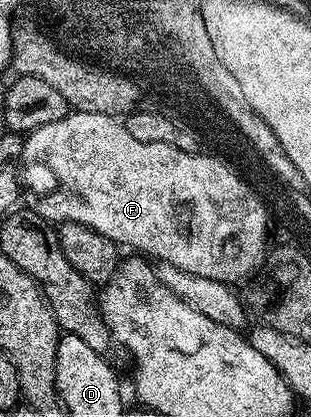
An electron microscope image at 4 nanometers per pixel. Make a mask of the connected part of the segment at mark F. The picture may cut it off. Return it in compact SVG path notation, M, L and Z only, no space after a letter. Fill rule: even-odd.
M69 111L68 115L62 117L58 122L50 122L46 126L38 126L32 132L23 137L24 149L20 152L22 161L22 184L36 195L36 201L30 204L31 211L36 212L46 222L67 222L69 224L81 224L90 230L102 234L108 240L113 240L118 246L124 244L136 254L143 254L145 257L153 258L159 263L169 263L184 270L186 274L197 275L198 278L214 279L218 278L218 260L222 264L238 266L240 262L248 262L250 258L250 242L248 238L262 238L264 232L264 212L261 212L260 204L254 199L253 194L248 192L244 184L240 184L235 176L229 172L229 168L224 168L224 164L218 163L219 157L216 154L210 156L200 156L199 151L187 152L178 150L178 146L170 146L166 142L138 142L138 138L130 135L130 130L115 116L106 114L90 114L89 112ZM36 164L41 164L48 172L36 172Z

